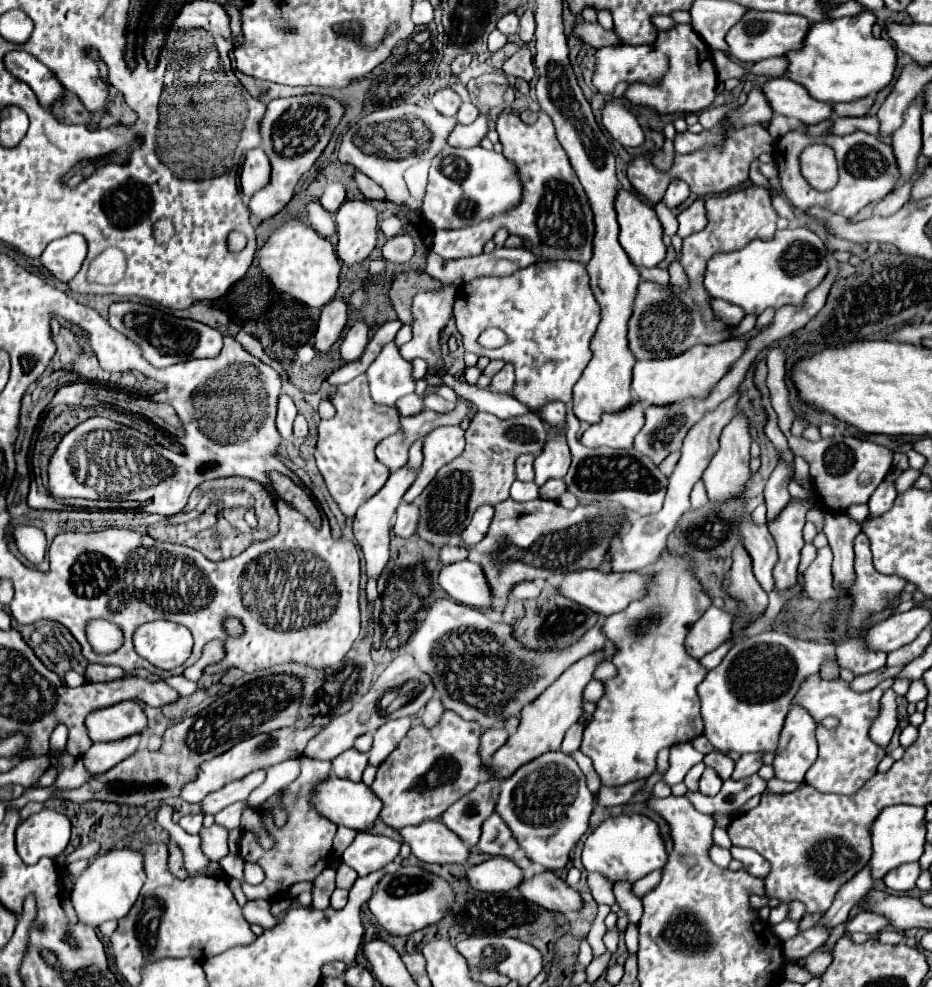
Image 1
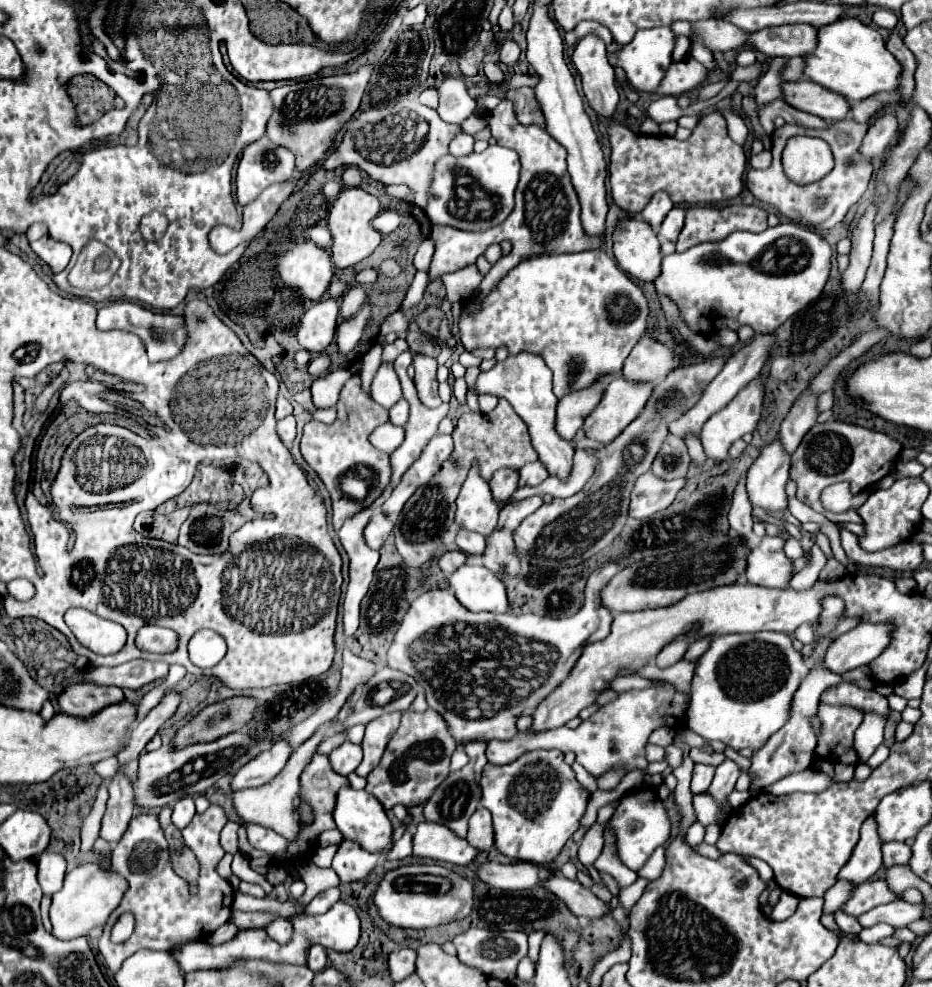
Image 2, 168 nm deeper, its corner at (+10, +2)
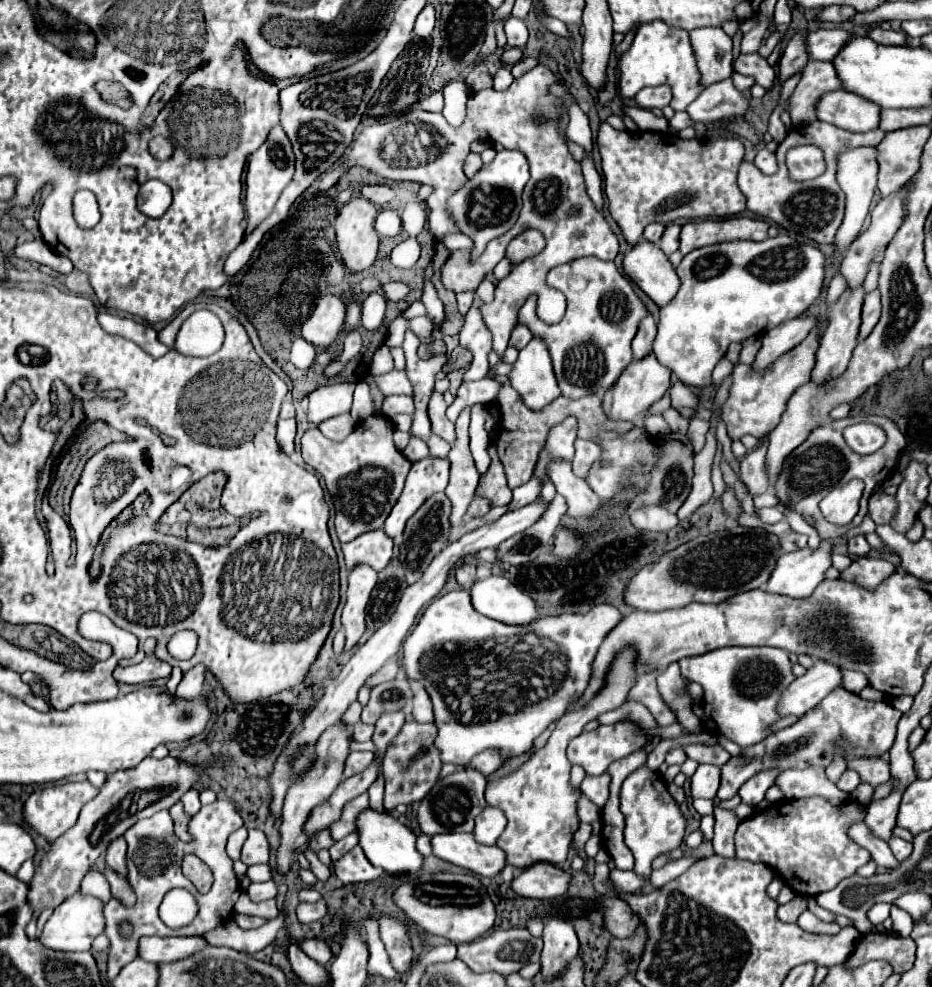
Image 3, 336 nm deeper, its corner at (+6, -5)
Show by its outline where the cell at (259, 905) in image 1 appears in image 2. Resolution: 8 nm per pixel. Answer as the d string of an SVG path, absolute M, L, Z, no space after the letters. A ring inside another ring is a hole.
M273 919L269 925L265 925L265 931L277 943L287 943L291 937L291 923L287 919Z

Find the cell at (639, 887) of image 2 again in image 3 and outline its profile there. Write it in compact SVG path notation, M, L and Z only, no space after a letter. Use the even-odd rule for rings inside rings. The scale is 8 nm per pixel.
M679 858L679 860L675 860L675 862L669 862L669 864L665 864L663 868L659 868L659 870L653 870L653 874L651 874L651 884L655 886L655 888L661 888L661 886L665 886L667 882L671 882L671 880L675 880L677 876L681 876L691 864L695 862L695 858Z

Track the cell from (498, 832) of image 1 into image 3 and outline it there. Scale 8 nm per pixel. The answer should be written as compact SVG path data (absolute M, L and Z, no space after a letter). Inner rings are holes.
M487 806L477 818L475 818L475 830L473 836L479 844L495 844L497 838L501 836L501 832L507 826L507 818L501 810Z

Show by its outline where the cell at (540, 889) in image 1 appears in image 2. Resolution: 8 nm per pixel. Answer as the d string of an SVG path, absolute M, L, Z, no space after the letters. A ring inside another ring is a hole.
M549 877L543 881L545 891L553 893L559 901L569 907L569 911L577 917L597 919L605 913L609 913L609 907L601 903L589 889L581 887L577 881L565 879L565 877Z

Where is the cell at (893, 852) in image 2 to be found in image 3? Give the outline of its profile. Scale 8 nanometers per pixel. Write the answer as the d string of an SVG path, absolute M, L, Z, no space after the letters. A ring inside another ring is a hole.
M891 838L889 840L889 848L891 848L891 852L893 852L893 856L897 858L897 860L905 860L909 854L911 854L911 850L913 850L913 844L911 842L907 842L907 840L903 840L903 838Z

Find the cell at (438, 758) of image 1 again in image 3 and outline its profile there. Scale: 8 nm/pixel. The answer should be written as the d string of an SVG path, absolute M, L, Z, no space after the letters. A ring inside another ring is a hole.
M405 722L397 738L389 742L387 752L383 756L383 776L385 776L385 810L393 810L397 804L421 802L425 794L439 780L439 750L435 748L437 726L435 724L419 724Z

